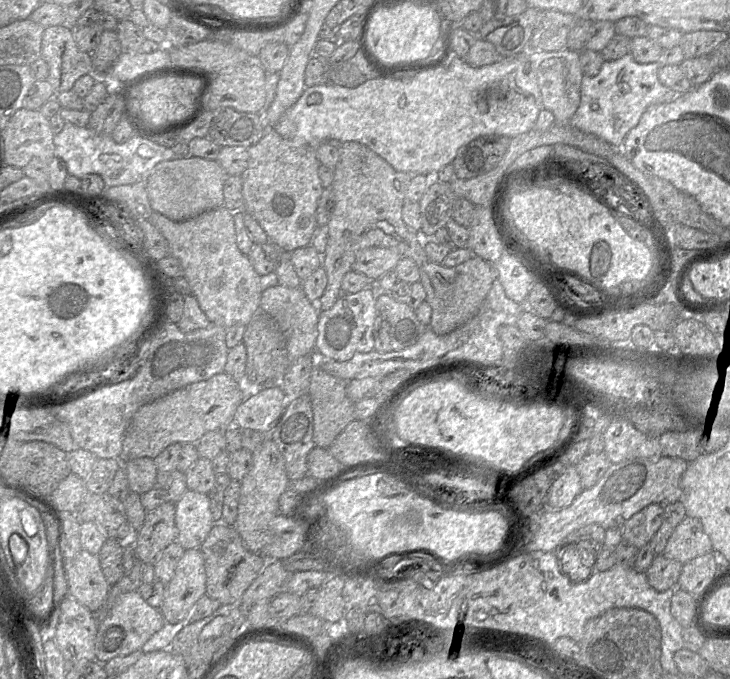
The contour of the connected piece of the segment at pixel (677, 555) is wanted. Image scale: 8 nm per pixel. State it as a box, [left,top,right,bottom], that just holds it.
[662,516,712,564]

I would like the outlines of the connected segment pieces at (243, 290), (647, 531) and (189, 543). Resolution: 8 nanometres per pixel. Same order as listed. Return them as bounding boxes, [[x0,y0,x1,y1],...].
[[148,206,261,329],[622,504,664,549],[175,490,215,550]]

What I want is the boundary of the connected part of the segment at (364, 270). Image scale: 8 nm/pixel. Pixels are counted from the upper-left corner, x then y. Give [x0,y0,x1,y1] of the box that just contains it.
[352,247,401,281]

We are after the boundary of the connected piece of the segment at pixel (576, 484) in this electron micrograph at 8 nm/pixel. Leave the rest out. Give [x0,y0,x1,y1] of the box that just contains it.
[547,466,582,509]

